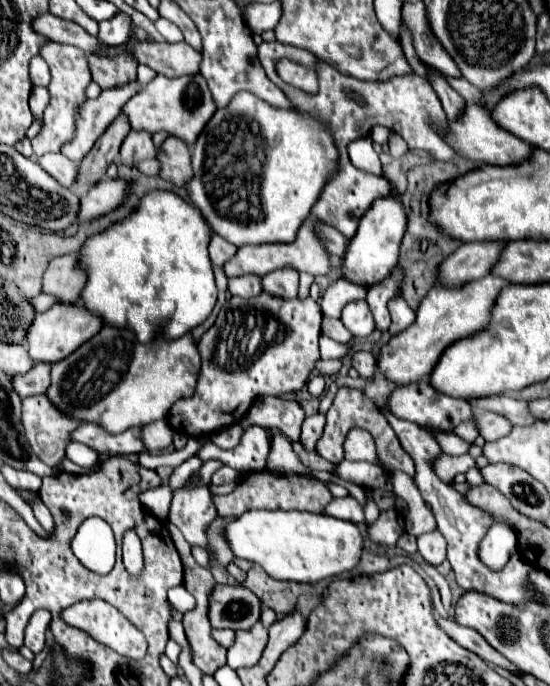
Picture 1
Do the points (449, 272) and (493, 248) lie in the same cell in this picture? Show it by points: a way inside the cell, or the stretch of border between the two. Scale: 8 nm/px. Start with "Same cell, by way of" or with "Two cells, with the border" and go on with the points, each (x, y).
Same cell, by way of (468, 251)

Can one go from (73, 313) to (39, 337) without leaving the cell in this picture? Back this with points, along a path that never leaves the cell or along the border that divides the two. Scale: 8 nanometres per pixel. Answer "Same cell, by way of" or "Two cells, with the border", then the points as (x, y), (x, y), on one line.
Same cell, by way of (56, 326)

